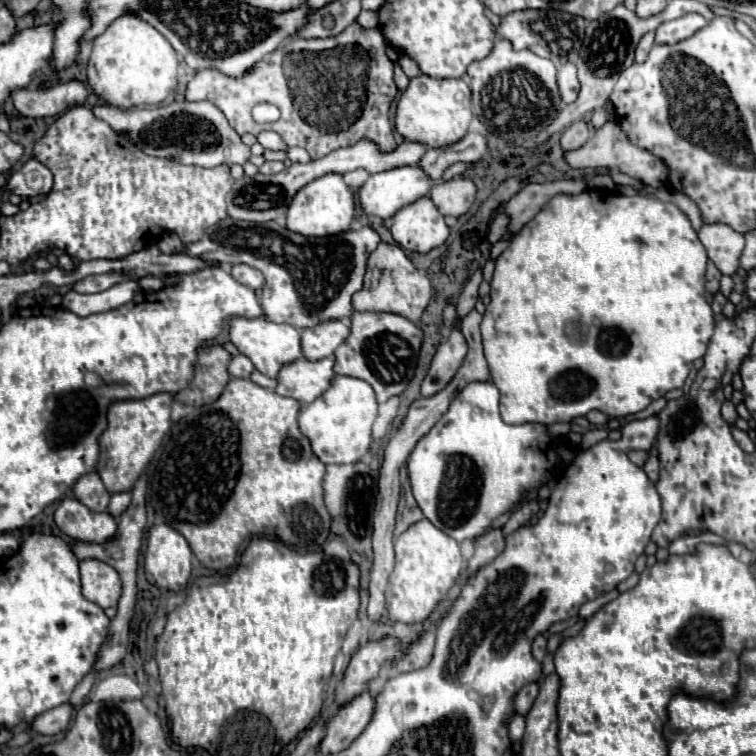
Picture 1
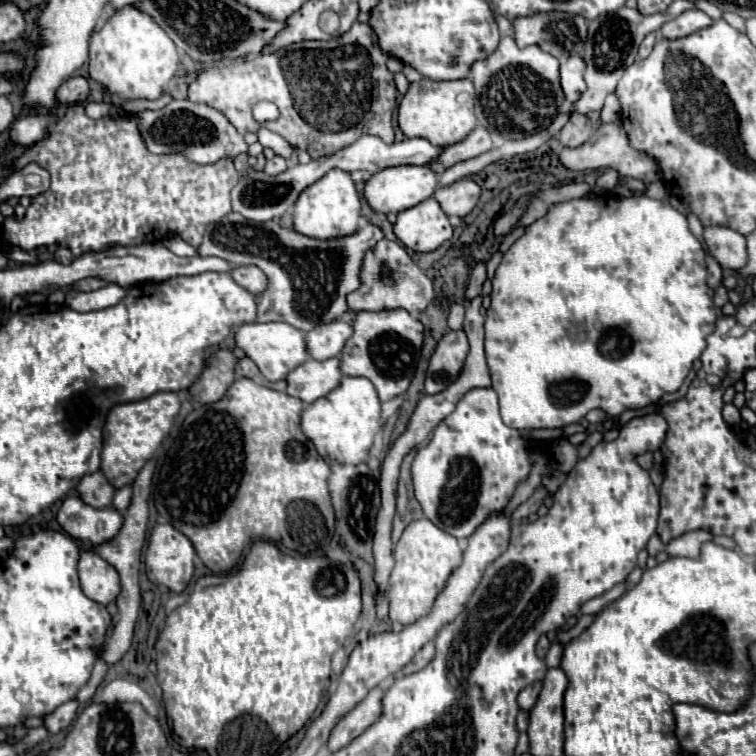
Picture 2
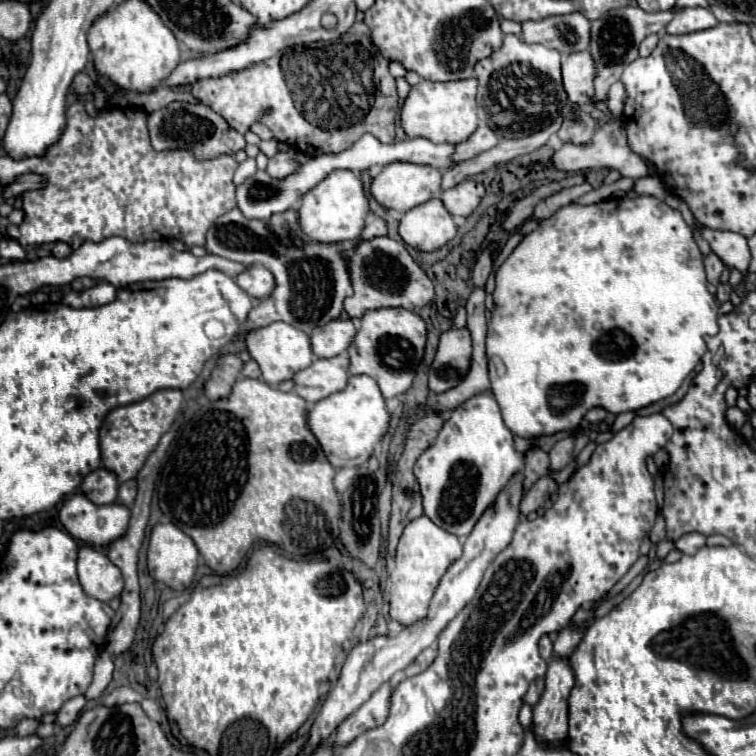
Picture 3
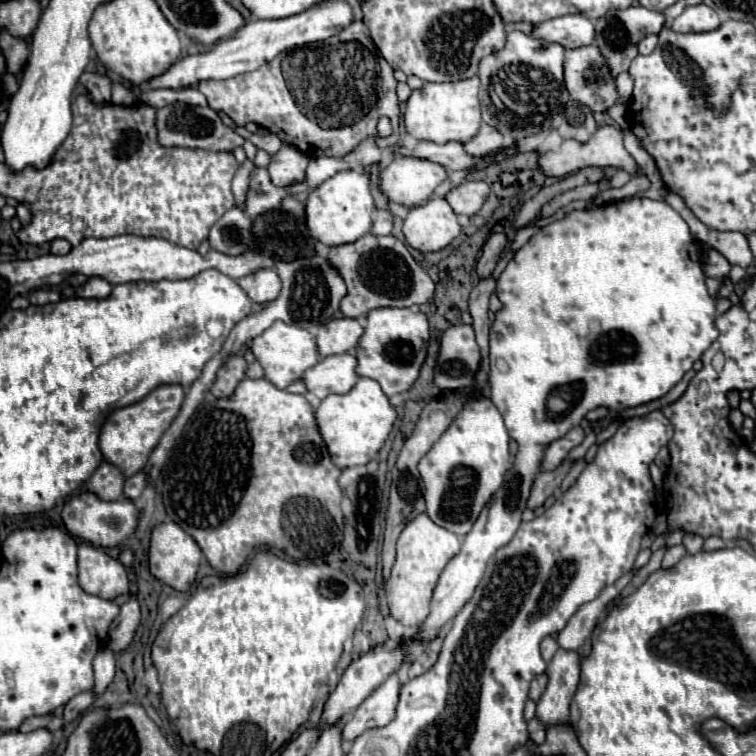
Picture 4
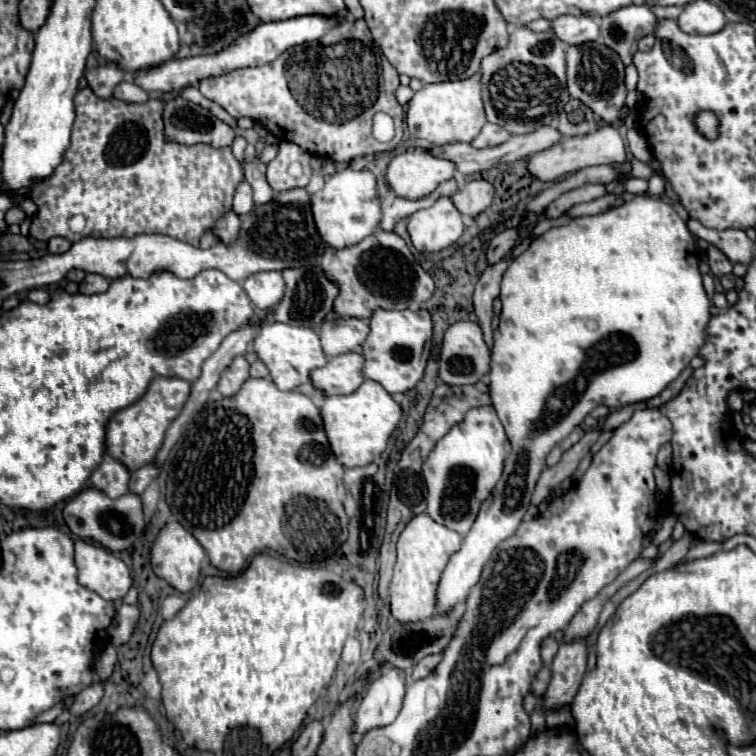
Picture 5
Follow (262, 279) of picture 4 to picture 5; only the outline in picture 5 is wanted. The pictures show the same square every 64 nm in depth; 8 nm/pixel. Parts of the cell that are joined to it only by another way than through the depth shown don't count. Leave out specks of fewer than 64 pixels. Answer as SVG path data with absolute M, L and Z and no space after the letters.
M280 272L252 274L242 282L242 286L250 300L262 310L272 310L282 300L282 294L286 290L286 282Z

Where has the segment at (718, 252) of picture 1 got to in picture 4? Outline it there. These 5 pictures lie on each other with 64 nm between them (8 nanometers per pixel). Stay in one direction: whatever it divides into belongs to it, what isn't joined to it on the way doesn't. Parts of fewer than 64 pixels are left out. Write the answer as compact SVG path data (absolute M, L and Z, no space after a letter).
M669 191L665 201L677 212L680 212L693 236L700 238L704 244L716 248L730 264L738 264L742 268L748 268L752 264L752 250L742 232L721 232L708 228L694 216L686 207L684 200L676 193Z

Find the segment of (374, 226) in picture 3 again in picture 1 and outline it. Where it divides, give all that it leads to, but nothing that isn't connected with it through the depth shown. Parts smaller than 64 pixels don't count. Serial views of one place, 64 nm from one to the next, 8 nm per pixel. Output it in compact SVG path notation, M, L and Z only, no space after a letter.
M226 218L208 228L200 242L188 244L186 250L190 256L202 260L258 268L266 278L260 294L262 316L294 328L312 328L320 322L352 314L350 298L354 292L362 290L366 260L378 242L380 236L370 226L352 228L328 238L308 238L280 226L278 222L238 222Z

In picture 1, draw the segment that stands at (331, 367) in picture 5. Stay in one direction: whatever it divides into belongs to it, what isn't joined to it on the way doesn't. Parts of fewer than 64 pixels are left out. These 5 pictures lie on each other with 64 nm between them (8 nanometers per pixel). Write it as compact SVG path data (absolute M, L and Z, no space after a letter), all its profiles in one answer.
M334 356L318 362L300 358L280 370L276 392L300 404L310 404L328 390L334 376Z

